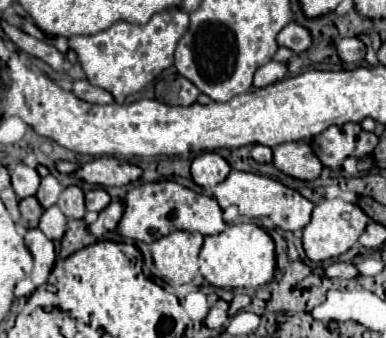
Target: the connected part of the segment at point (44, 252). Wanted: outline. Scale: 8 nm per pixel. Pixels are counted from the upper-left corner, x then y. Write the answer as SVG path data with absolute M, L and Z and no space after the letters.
M30 229L26 233L26 237L24 237L24 241L26 241L28 249L30 249L30 253L34 257L34 269L26 279L22 279L16 285L16 295L18 297L28 295L36 287L40 287L48 279L48 275L50 275L50 271L54 267L54 259L56 259L56 251L54 251L52 241L40 229Z

